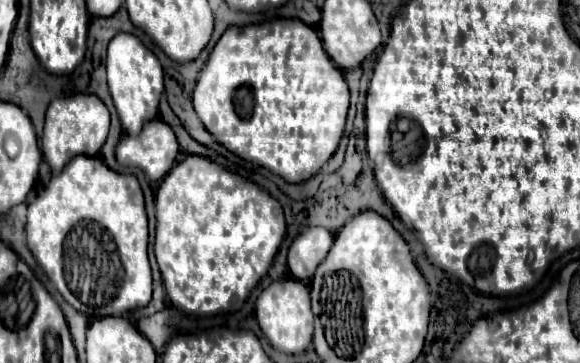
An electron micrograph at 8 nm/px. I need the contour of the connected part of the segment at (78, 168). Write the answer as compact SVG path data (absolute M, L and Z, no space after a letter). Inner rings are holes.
M75 156L29 204L25 232L47 278L81 314L121 316L149 304L147 214L135 176L113 172L99 156Z

